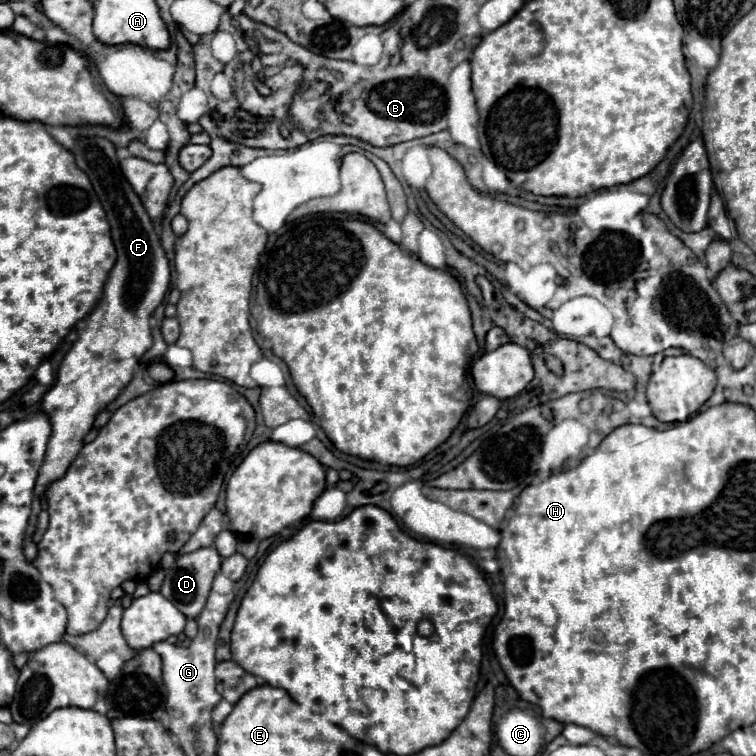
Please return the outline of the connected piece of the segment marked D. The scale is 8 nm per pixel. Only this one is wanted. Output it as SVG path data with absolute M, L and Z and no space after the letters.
M214 546L200 548L190 554L182 554L178 556L176 564L170 570L166 570L166 578L160 588L160 594L168 598L186 618L196 618L206 604L206 598L212 590L212 580L218 574L218 570L220 570L220 554L216 552Z

